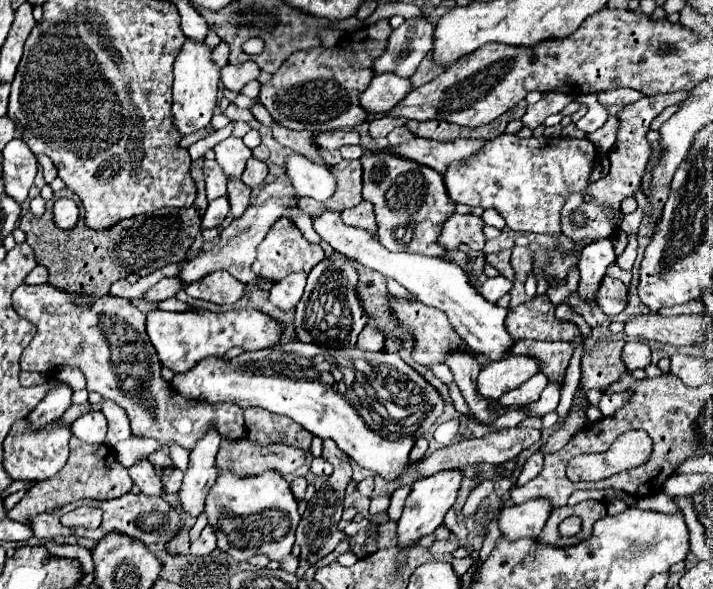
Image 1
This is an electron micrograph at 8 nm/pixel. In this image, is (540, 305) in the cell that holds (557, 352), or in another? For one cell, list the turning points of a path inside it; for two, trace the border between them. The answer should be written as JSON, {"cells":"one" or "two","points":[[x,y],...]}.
{"cells":"two","points":[[515,341],[524,339],[539,340],[539,342],[573,341],[575,343],[575,346]]}

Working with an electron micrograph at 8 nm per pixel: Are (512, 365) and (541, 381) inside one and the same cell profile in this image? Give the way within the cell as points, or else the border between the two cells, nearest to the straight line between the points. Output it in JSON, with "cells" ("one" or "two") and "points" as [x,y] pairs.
{"cells":"two","points":[[495,402],[504,393],[517,389],[522,383],[528,381],[530,377],[541,372]]}

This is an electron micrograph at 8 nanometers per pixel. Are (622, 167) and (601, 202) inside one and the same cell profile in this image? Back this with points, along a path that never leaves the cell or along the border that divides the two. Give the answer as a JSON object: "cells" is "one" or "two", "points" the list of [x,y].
{"cells":"one","points":[[614,186]]}

